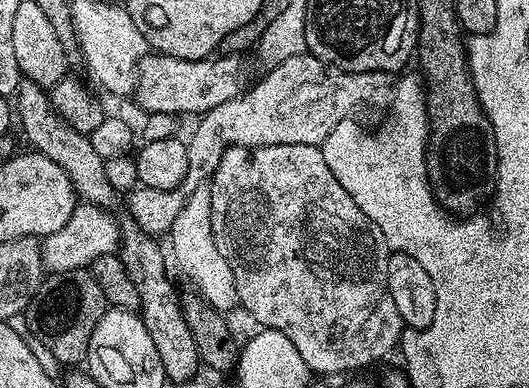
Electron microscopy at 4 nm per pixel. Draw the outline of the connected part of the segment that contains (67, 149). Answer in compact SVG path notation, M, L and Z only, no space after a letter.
M26 78L20 79L18 100L17 120L18 123L19 120L23 123L23 132L31 143L28 145L34 151L45 154L45 158L53 158L53 162L57 162L57 166L61 166L61 170L69 174L69 182L82 203L96 204L104 210L110 209L110 204L117 200L117 193L113 186L109 186L109 178L105 178L105 160L101 158L101 154L97 154L97 150L93 150L90 135L73 130L73 126L64 122L55 113L50 95L37 82Z

